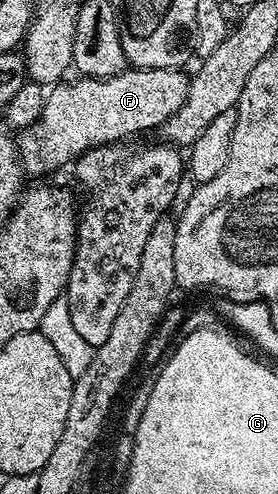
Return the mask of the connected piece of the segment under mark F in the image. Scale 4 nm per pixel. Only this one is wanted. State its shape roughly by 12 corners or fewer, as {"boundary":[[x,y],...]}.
{"boundary":[[182,69],[59,83],[18,156],[42,177],[157,130],[188,99]]}

